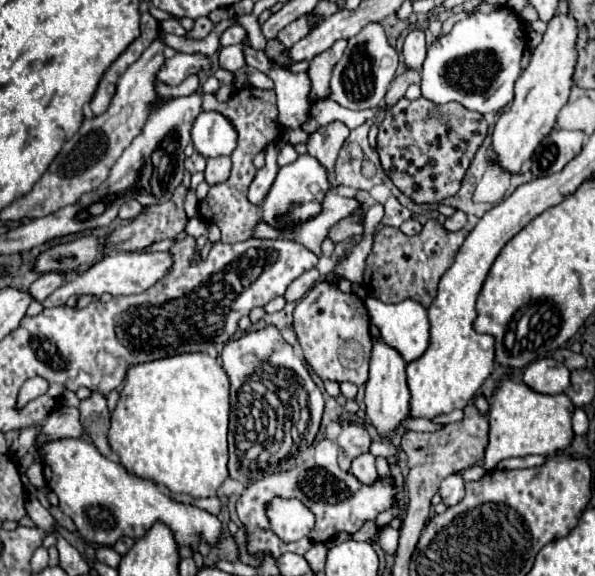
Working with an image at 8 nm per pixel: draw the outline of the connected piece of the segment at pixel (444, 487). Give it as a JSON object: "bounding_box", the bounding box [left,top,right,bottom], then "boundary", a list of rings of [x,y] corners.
{"bounding_box":[439,473,465,507],"boundary":[[[459,473],[449,475],[449,477],[441,483],[439,495],[443,497],[443,503],[445,503],[447,507],[457,505],[457,503],[465,497],[465,483],[463,483],[463,477],[461,477]]]}

